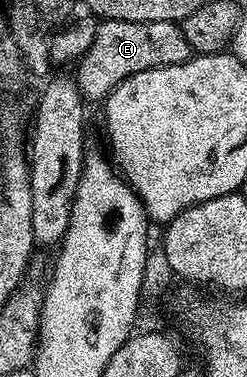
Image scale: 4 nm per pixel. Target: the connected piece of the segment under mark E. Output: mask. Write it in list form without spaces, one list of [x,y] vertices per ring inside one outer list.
[[[108,18],[98,23],[99,27],[94,27],[92,44],[83,56],[78,59],[77,67],[73,71],[75,82],[79,86],[79,92],[84,99],[99,98],[106,99],[117,84],[121,84],[130,74],[152,70],[158,66],[172,66],[181,64],[192,57],[193,51],[189,40],[185,40],[182,25],[174,22],[130,22],[129,20],[113,20]]]

